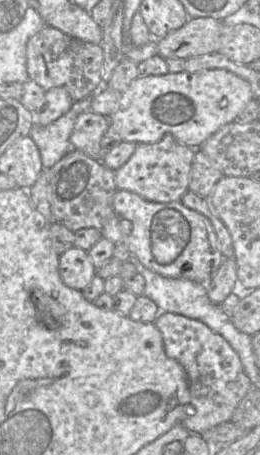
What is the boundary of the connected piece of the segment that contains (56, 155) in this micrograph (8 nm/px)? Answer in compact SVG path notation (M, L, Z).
M95 93L74 102L70 110L59 119L47 126L33 125L30 137L39 149L44 169L53 167L70 149L70 136L77 117L90 110Z

